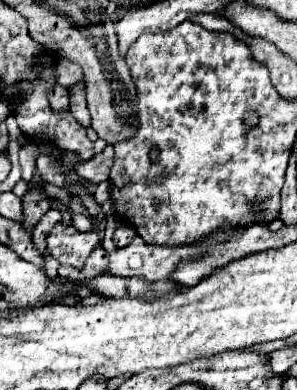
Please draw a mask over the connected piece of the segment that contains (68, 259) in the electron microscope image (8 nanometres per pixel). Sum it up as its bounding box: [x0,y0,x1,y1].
[46,221,100,269]

